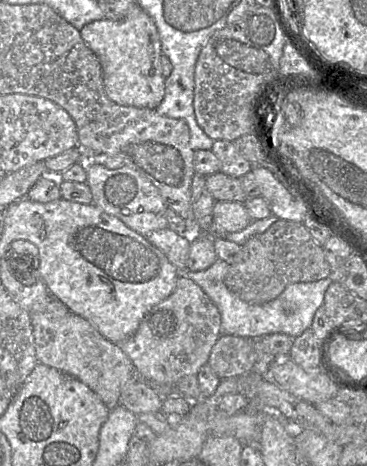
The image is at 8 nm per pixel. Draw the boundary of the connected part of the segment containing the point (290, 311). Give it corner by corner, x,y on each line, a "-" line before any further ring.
217,259
205,270
194,272
186,269
181,272
182,275
200,286
218,308
221,315
220,335
256,337
283,333
292,337
298,337
306,329
311,328
315,312
323,305
325,292
334,281
331,270
331,275
327,278
313,282
289,284
274,300
261,305
254,305
241,300
226,286
225,277
229,266
227,262

